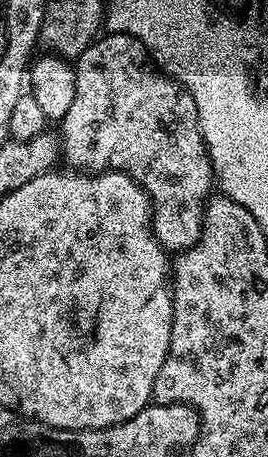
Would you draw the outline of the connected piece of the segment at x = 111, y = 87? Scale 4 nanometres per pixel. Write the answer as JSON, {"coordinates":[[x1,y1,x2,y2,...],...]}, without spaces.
{"coordinates":[[111,32,109,34,99,35,98,39,94,43,88,46,88,50,84,50,84,54,78,57,76,63,74,64,74,73,76,74,76,98,72,98,72,106,68,106,68,114,64,114,60,121,60,127,62,127,62,132,60,131,60,156,63,161,67,160,69,167,74,170,85,170,91,174,97,174,99,172,105,172,107,170,111,172,123,172,131,176,137,184,142,185,142,188,150,197,150,206,152,209,152,227,154,229,154,238,166,249,167,253,177,254,183,252,186,248,192,248,197,244,200,234,202,233,202,216,206,212,206,201,210,199,212,195,212,189,215,187,216,181,214,178,214,166,210,158,210,153,206,151,206,143,202,137,202,131,198,125,198,111,196,110,196,102,192,98,192,94,188,89,183,88,181,84,178,83,172,76,166,75,161,68,154,63,153,57,150,55,149,49,145,47,136,37,130,36,128,33,116,33]]}

